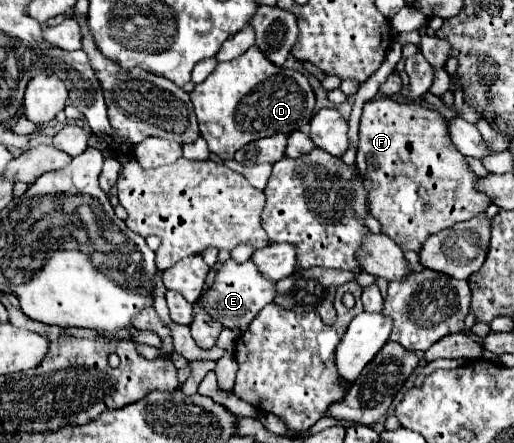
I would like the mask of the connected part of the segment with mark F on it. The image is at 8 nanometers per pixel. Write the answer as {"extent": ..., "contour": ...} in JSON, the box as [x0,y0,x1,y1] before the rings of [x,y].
{"extent":[357,97,491,253],"contour":[[[385,97],[371,99],[363,105],[357,165],[363,169],[363,177],[367,177],[367,189],[371,189],[371,215],[383,225],[383,233],[389,235],[403,251],[419,253],[431,235],[445,227],[453,227],[463,219],[471,219],[491,205],[491,199],[477,189],[479,177],[471,173],[465,155],[461,155],[453,145],[447,125],[449,121],[439,111],[419,103],[397,103]]]}

